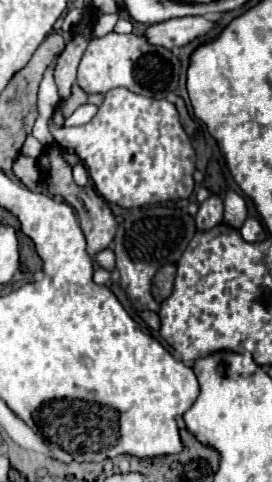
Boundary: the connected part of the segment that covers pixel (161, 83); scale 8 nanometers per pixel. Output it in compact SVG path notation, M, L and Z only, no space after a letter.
M109 32L101 38L93 38L79 62L77 84L87 92L109 92L113 88L127 88L135 94L149 98L165 98L177 88L181 74L181 62L171 50L163 46L153 46L145 36L137 34L117 34Z

